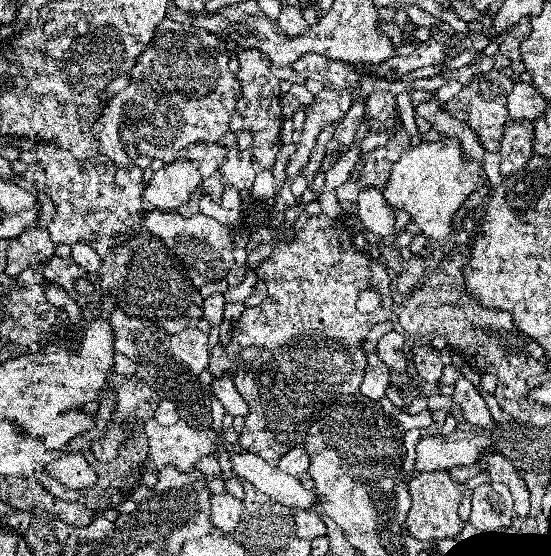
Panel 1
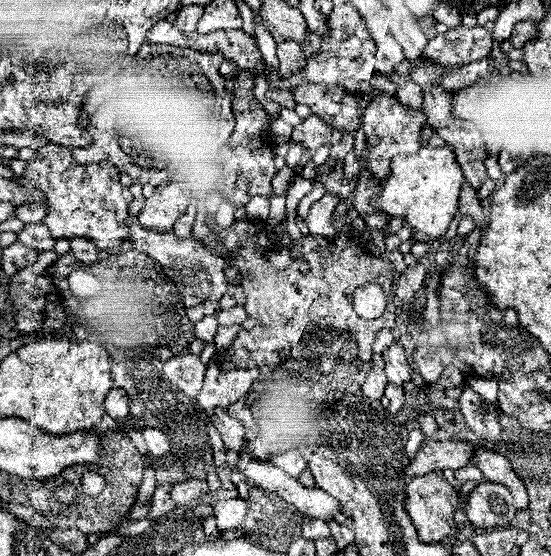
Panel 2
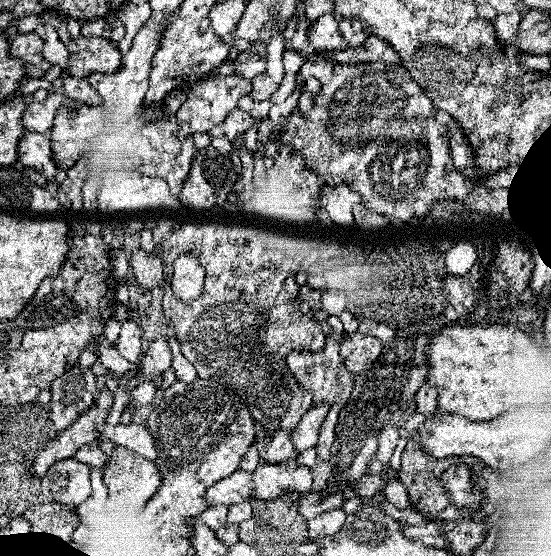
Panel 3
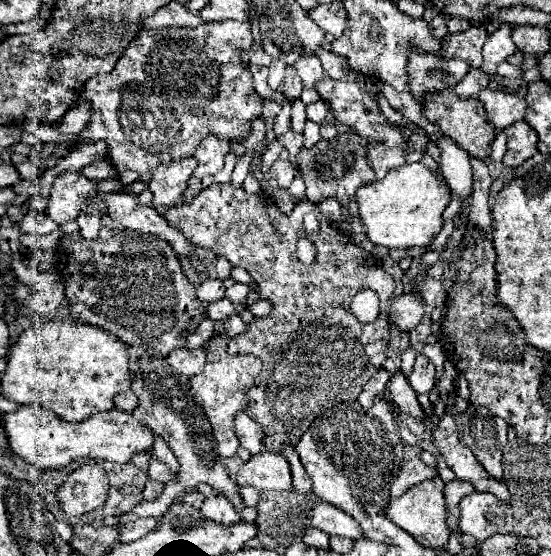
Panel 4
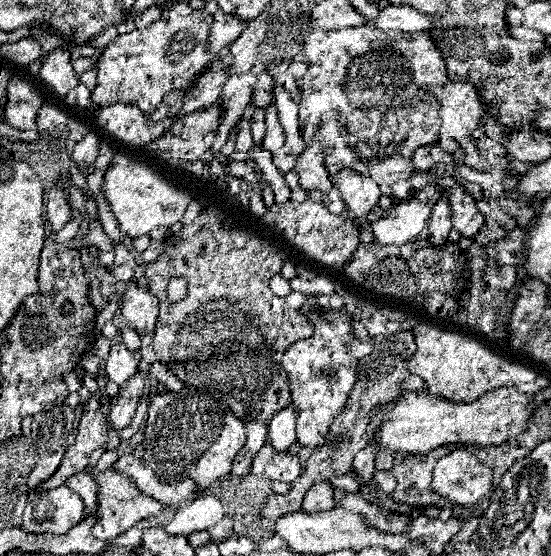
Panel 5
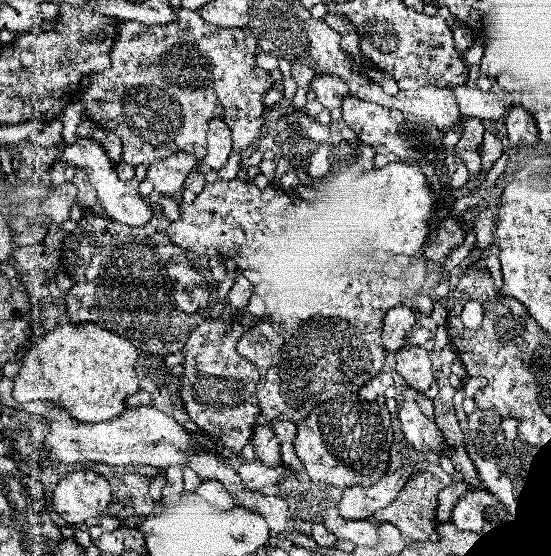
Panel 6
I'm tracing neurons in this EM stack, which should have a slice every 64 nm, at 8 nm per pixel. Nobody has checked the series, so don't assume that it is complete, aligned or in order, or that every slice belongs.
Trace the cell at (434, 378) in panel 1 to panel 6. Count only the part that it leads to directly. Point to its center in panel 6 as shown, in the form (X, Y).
(414, 364)

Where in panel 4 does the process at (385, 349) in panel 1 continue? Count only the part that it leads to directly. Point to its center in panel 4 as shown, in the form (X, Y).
(400, 392)

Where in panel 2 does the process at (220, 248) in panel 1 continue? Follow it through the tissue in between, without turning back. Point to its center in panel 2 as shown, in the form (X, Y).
(200, 275)

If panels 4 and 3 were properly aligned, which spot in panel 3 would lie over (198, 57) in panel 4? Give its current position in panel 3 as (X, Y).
(349, 90)

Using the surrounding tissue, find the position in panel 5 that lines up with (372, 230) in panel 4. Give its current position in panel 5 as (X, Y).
(177, 204)

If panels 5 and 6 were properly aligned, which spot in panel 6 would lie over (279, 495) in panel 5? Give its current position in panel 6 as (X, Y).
(259, 502)

